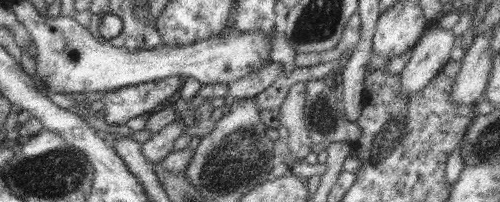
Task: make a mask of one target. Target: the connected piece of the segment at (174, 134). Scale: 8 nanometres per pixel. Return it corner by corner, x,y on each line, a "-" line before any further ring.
173,121
161,127
157,133
140,143
142,154
147,161
157,163
172,151
173,142
185,131
185,126
180,121

